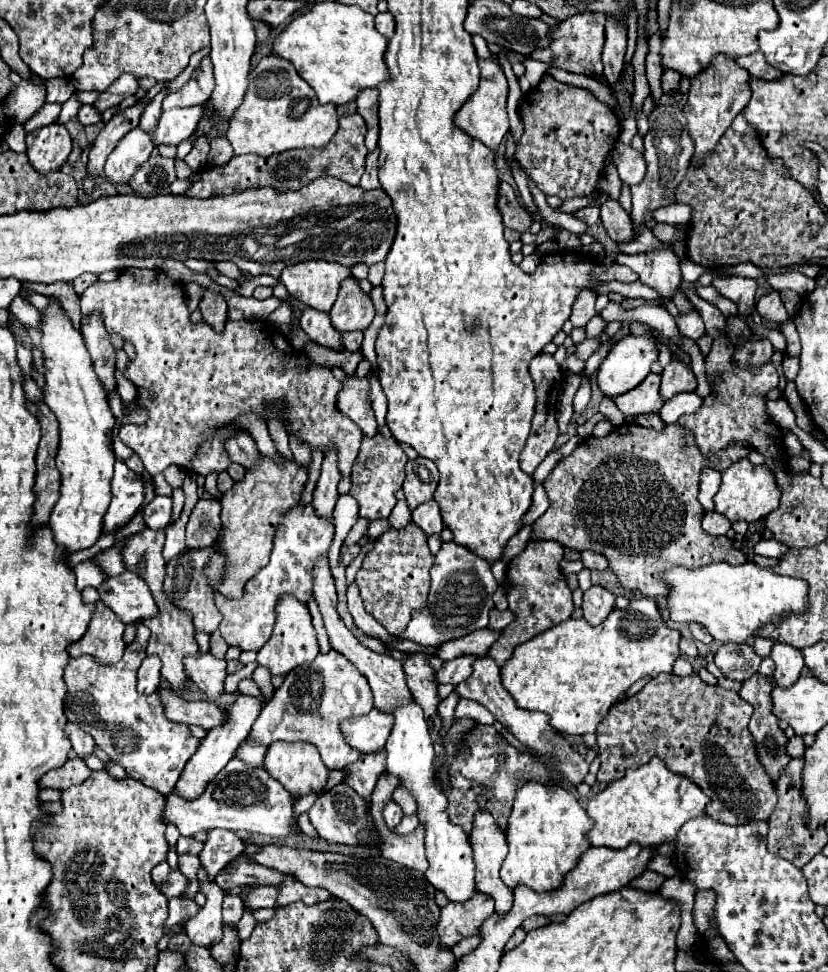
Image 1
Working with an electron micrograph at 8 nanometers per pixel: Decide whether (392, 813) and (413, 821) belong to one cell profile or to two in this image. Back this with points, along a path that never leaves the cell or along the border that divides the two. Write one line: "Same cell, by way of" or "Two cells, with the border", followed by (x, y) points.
Two cells, with the border (391, 831), (400, 823), (403, 816), (405, 816)

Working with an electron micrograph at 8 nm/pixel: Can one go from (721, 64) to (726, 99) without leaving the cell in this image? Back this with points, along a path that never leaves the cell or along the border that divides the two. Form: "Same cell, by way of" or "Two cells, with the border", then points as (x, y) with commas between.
Same cell, by way of (724, 82)

